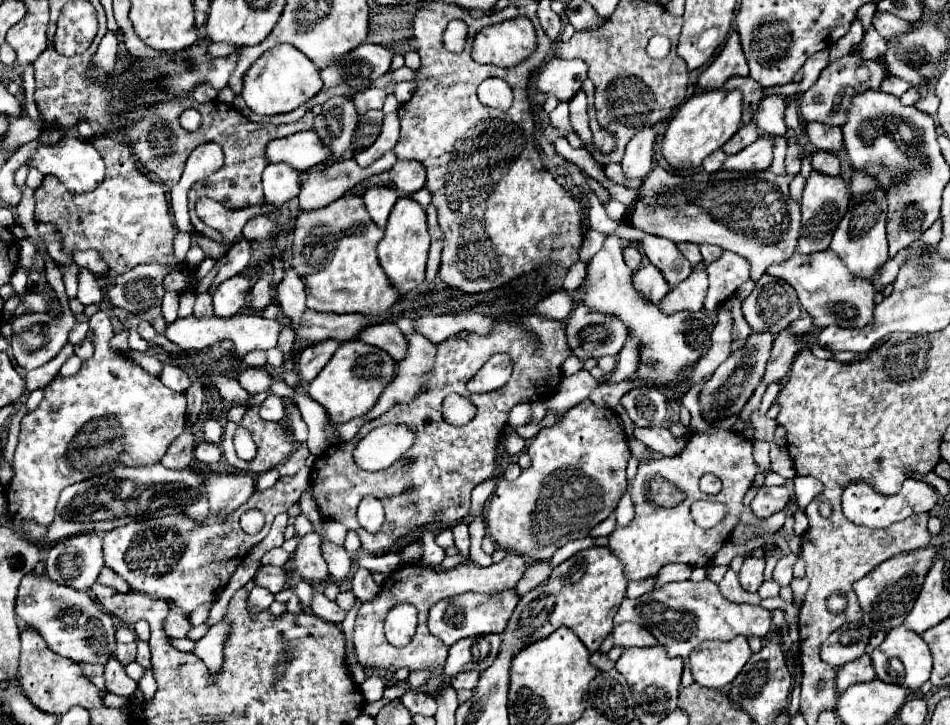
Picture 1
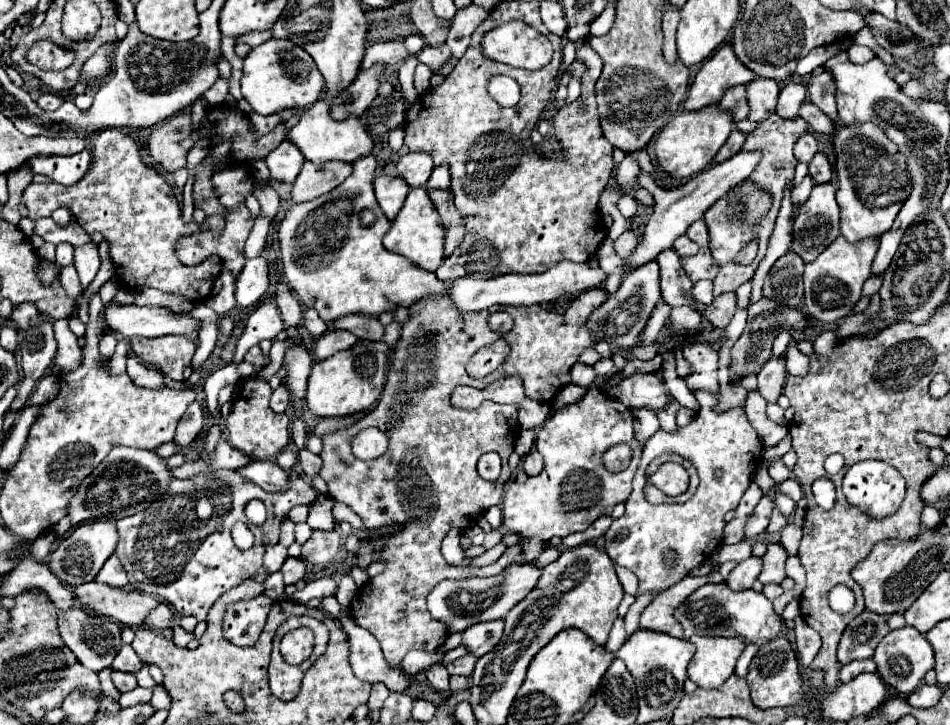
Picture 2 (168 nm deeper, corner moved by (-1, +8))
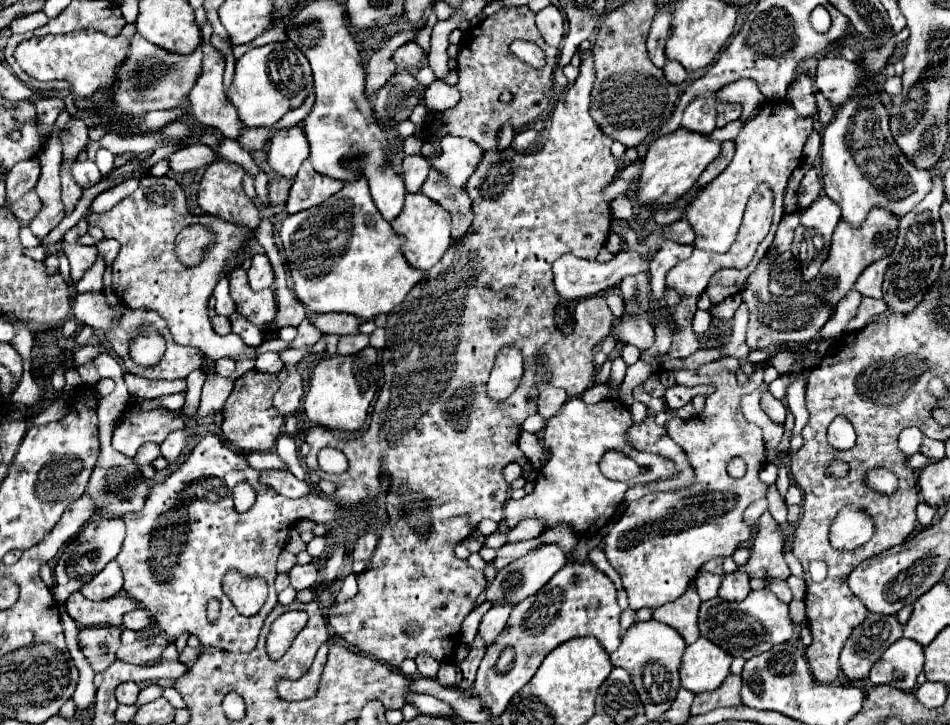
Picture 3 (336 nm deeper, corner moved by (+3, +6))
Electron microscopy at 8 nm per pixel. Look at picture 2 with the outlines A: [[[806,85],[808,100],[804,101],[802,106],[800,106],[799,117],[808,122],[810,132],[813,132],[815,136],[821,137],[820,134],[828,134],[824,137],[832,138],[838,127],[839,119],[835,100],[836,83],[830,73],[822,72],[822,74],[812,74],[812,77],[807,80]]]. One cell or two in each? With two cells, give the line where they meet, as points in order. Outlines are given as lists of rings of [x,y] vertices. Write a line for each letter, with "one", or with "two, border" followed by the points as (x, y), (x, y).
A: two, border (808, 101), (811, 101), (837, 124)

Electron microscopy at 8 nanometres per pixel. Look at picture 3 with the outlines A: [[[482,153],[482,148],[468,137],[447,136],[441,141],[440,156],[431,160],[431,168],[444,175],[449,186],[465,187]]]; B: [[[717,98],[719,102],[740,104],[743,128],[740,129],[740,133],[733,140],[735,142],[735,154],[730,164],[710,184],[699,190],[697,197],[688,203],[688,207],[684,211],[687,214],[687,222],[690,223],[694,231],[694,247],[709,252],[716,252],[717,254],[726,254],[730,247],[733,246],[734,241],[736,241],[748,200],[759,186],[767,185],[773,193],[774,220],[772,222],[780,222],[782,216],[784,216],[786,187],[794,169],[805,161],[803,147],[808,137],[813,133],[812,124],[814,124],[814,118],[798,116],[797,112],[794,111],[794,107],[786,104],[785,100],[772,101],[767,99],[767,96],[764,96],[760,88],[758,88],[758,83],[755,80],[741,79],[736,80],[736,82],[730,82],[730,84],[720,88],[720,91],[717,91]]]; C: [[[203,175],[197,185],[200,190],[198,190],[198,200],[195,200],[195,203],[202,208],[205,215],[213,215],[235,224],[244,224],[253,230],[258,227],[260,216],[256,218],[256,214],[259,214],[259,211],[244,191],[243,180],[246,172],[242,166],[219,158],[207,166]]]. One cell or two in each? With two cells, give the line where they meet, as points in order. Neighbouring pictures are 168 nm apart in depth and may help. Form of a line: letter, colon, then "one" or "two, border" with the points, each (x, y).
A: one
B: two, border (767, 99), (757, 114), (743, 123)
C: one

